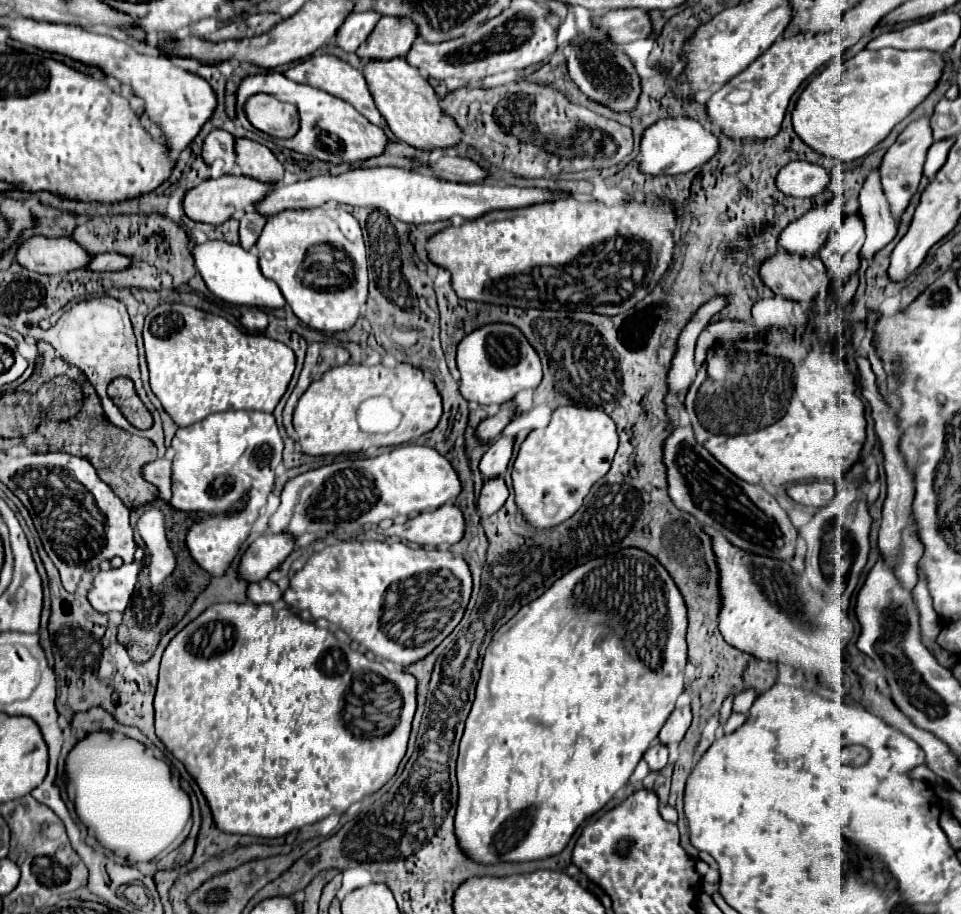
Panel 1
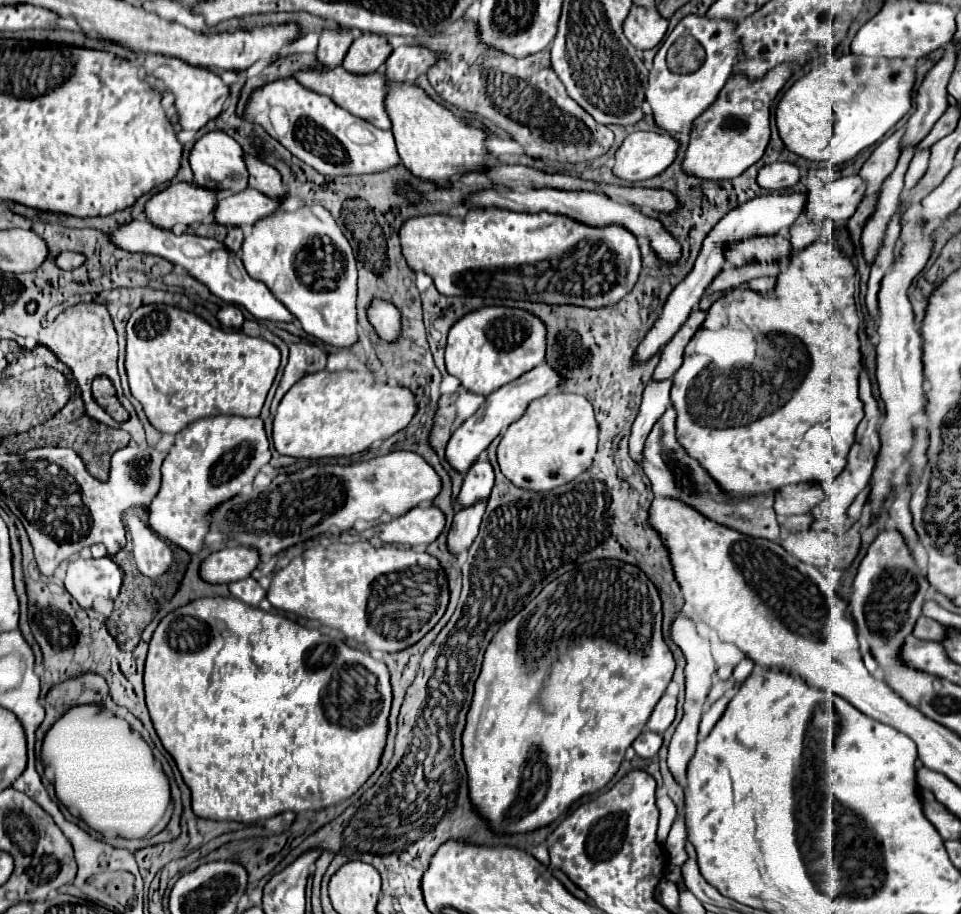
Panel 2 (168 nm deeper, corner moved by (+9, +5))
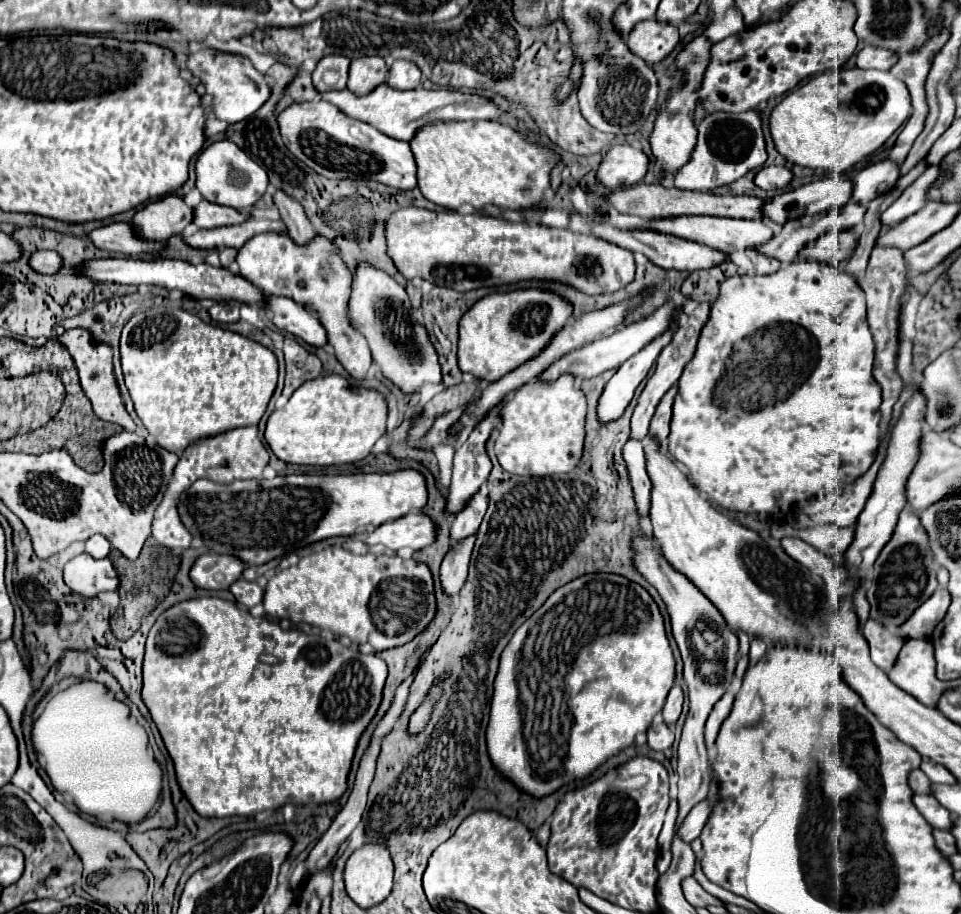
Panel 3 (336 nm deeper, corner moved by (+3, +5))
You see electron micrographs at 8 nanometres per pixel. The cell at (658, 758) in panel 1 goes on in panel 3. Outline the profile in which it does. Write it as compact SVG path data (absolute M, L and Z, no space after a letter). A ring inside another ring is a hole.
M657 719L647 731L647 739L649 739L651 749L667 751L675 741L675 733L669 729L669 725L665 725L661 719Z

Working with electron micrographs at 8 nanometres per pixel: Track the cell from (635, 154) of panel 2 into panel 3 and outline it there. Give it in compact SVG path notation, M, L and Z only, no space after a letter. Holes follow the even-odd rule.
M617 145L603 155L595 177L605 189L615 191L641 181L647 167L649 159L641 149L635 149L631 145Z

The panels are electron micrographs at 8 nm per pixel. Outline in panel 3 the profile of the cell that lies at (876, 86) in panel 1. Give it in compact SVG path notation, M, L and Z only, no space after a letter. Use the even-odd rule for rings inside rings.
M841 69L821 73L787 93L769 115L775 149L793 165L845 171L875 153L911 115L909 91L889 71Z

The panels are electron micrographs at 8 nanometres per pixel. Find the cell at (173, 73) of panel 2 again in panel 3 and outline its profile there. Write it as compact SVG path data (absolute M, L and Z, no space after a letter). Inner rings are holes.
M205 47L201 51L195 51L189 55L187 67L195 77L201 79L207 93L213 95L215 103L215 115L219 119L225 119L229 123L239 123L253 115L271 95L271 87L263 73L259 73L253 63L237 53L223 53L219 49Z

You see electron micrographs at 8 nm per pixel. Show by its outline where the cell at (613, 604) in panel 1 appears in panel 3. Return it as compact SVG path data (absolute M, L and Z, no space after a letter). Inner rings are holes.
M591 573L573 579L571 583L559 587L539 611L535 611L513 635L509 645L505 647L501 655L501 665L499 673L495 679L495 693L491 699L491 717L489 717L489 727L487 727L487 747L489 747L489 757L493 765L507 777L511 779L519 789L525 789L531 795L543 797L547 793L553 793L561 785L573 781L573 779L583 779L595 767L599 767L605 759L611 755L619 753L621 749L633 745L635 735L641 731L647 731L653 717L663 709L665 697L675 681L675 659L673 651L669 647L667 635L665 635L665 625L663 617L651 599L651 595L637 583L631 583L629 579L621 575L609 575L609 573Z

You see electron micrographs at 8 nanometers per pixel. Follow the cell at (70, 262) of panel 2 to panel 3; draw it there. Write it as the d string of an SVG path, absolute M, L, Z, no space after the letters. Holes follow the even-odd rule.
M37 251L29 257L29 267L43 275L53 275L61 269L63 261L55 251Z

